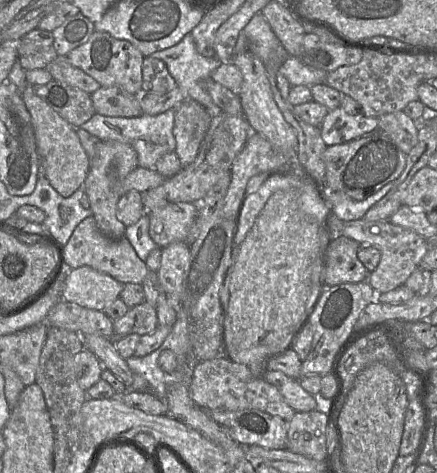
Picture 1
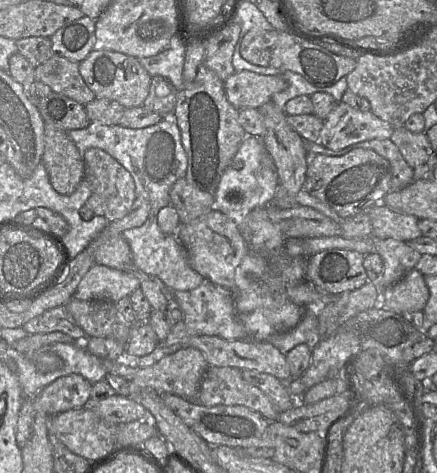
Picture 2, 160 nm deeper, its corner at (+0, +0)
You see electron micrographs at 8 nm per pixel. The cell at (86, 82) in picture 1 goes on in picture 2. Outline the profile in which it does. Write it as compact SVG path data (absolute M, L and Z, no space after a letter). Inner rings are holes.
M54 54L35 68L37 81L48 85L52 91L67 96L84 106L96 96L87 86L79 71L79 63Z

